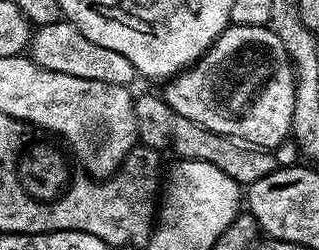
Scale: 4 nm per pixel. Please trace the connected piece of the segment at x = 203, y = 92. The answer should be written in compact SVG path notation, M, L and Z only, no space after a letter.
M229 24L210 49L188 69L174 74L165 82L166 90L160 96L173 114L192 119L208 131L216 131L225 137L236 137L260 149L277 150L282 140L290 137L292 107L294 106L294 66L284 51L284 43L267 26L240 27Z

